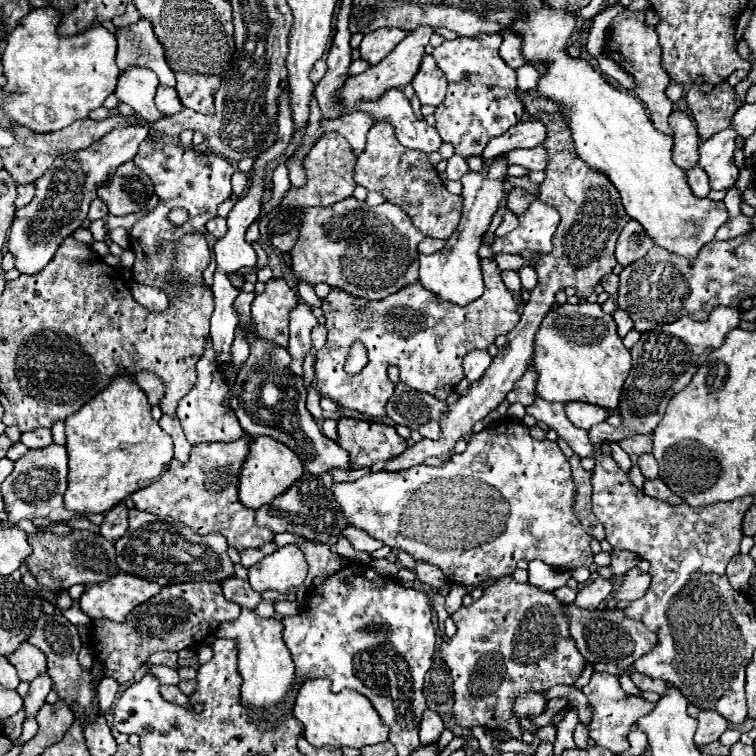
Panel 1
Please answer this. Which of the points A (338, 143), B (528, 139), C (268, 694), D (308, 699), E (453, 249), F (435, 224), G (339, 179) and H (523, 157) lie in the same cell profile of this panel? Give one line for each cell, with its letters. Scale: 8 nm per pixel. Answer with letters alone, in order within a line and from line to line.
A G
B
C
D
E
F
H

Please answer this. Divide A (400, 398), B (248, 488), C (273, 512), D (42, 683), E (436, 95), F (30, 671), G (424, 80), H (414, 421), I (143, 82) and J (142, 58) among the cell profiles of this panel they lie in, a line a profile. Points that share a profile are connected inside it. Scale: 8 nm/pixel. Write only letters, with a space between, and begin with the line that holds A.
A H
B
C
D
E G
F
I
J

